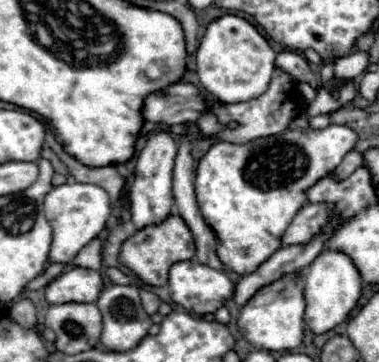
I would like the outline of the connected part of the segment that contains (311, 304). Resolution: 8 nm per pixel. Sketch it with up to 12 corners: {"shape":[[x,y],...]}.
{"shape":[[324,250],[302,286],[314,334],[344,322],[362,292],[348,254]]}

